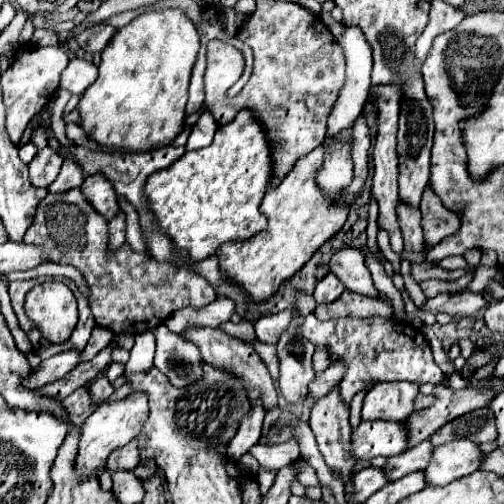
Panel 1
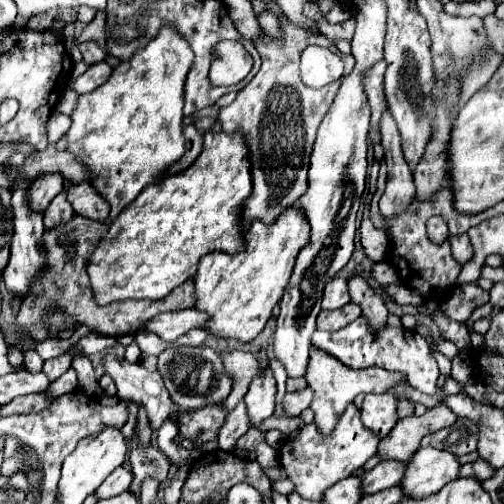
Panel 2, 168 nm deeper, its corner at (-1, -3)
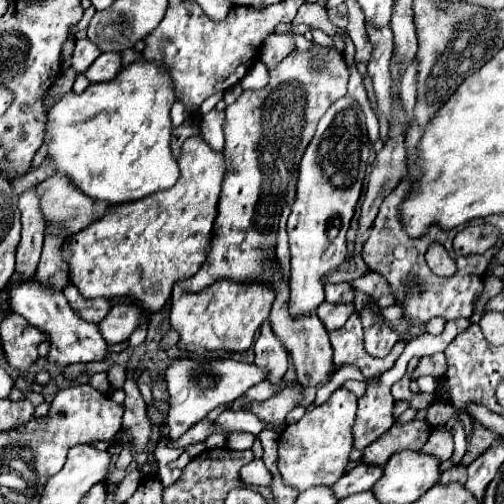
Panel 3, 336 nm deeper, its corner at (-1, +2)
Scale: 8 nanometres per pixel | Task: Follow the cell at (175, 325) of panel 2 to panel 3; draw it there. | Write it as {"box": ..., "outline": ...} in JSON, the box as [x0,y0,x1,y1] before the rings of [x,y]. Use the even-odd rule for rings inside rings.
{"box":[99,304,145,344],"outline":[[[117,304],[105,316],[105,322],[99,324],[99,328],[109,344],[121,344],[127,342],[129,336],[143,324],[143,318],[145,314],[137,306]]]}

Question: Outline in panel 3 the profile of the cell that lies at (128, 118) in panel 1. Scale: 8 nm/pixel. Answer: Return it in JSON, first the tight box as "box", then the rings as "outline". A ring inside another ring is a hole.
{"box":[47,56,179,204],"outline":[[[145,56],[137,58],[135,62],[123,66],[119,70],[119,74],[109,80],[109,82],[99,82],[99,84],[91,84],[83,94],[65,94],[47,114],[47,132],[51,136],[51,142],[49,142],[49,156],[55,160],[55,168],[57,172],[65,174],[69,180],[75,182],[75,186],[79,190],[83,190],[89,198],[93,200],[105,200],[109,204],[123,204],[123,202],[133,202],[137,198],[143,198],[143,196],[149,196],[153,192],[159,192],[159,190],[165,190],[165,188],[171,188],[177,178],[179,178],[179,166],[177,166],[177,158],[173,156],[171,152],[171,118],[169,118],[169,110],[175,102],[175,88],[173,88],[173,78],[171,74],[167,72],[167,68],[159,62],[151,62],[151,60],[145,60]]]}

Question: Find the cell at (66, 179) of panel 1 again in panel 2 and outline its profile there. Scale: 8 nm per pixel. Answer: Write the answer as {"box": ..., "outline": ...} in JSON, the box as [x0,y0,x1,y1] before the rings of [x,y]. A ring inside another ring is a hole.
{"box":[45,187,73,231],"outline":[[[67,187],[47,207],[45,211],[45,229],[47,231],[53,227],[59,227],[61,223],[69,223],[69,217],[73,217],[73,209],[65,197],[67,197]]]}

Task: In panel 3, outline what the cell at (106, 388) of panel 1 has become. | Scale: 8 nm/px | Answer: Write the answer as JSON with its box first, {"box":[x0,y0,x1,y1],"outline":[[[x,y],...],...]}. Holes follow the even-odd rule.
{"box":[107,366,127,388],"outline":[[[111,366],[107,370],[107,376],[109,376],[109,384],[113,388],[123,388],[125,380],[127,380],[127,372],[125,372],[125,366]]]}

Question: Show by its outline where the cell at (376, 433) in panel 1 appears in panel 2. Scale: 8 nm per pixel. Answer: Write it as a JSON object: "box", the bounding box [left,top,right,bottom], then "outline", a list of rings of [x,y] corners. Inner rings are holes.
{"box":[279,403,379,501],"outline":[[[351,403],[341,419],[337,421],[335,431],[331,431],[329,435],[321,435],[315,423],[305,425],[295,437],[289,437],[285,441],[281,441],[279,447],[279,463],[285,469],[289,481],[293,481],[295,491],[311,501],[321,501],[323,497],[323,489],[331,487],[333,483],[353,475],[357,469],[363,467],[363,463],[367,459],[371,459],[373,455],[377,455],[377,445],[379,445],[379,437],[373,435],[369,429],[365,429],[361,425],[359,419],[359,409]]]}

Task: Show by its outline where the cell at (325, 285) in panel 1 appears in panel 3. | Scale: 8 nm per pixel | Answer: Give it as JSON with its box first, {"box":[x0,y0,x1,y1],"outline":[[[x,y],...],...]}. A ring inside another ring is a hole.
{"box":[325,282,353,304],"outline":[[[339,282],[339,284],[325,284],[325,300],[331,304],[341,304],[341,302],[353,302],[353,286],[349,282]]]}

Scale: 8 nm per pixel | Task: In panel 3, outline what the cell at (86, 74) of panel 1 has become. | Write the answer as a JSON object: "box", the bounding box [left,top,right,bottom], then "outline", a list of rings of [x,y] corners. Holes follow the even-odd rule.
{"box":[83,52,121,82],"outline":[[[105,52],[83,72],[83,76],[89,78],[89,82],[107,82],[113,80],[113,76],[117,76],[119,70],[121,70],[121,54]]]}

